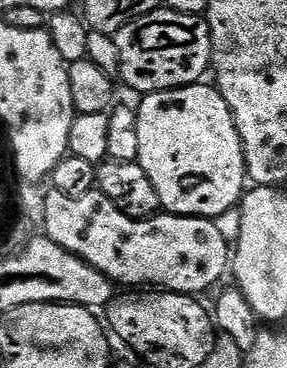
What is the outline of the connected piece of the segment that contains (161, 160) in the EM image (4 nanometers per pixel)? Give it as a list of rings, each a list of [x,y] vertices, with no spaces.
[[[205,83],[150,92],[140,97],[141,105],[135,108],[139,122],[139,154],[136,161],[143,166],[143,170],[147,170],[147,178],[151,178],[155,190],[159,190],[162,209],[175,216],[221,218],[224,212],[238,207],[247,188],[245,155],[235,118],[221,91],[212,83]]]

